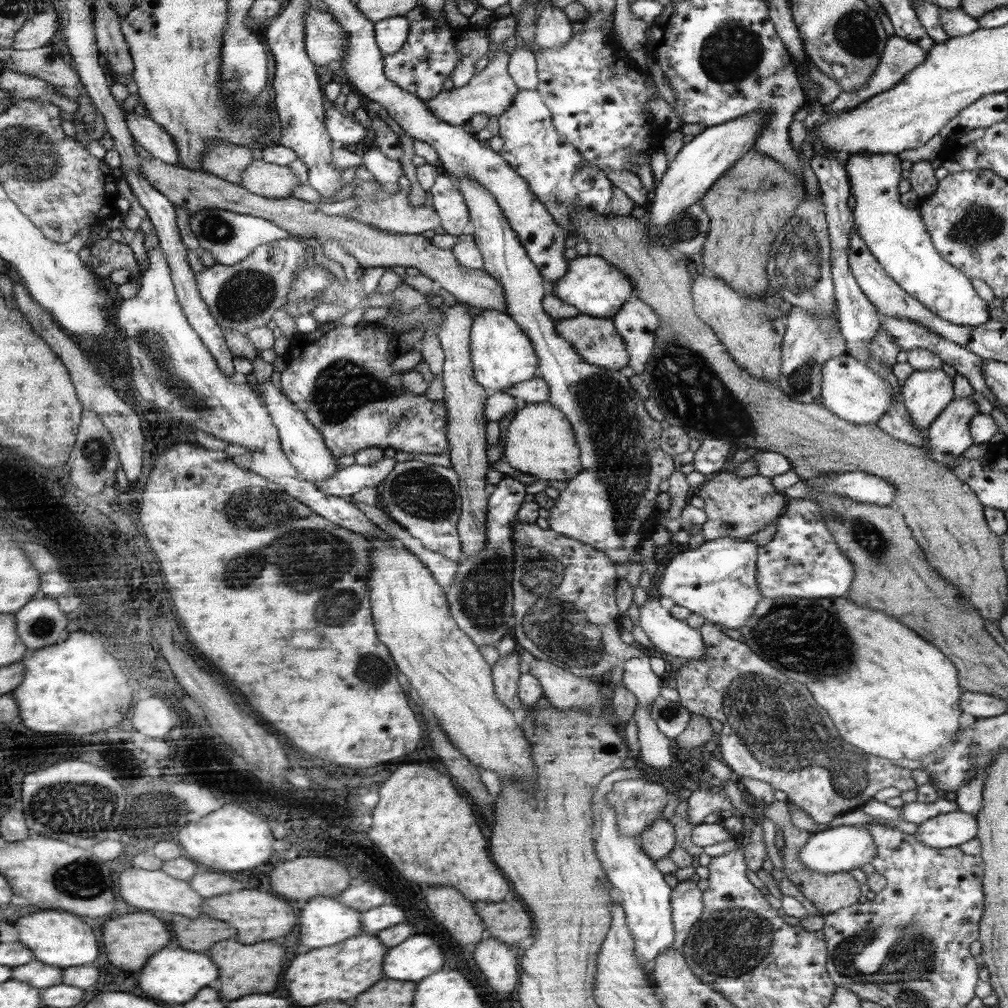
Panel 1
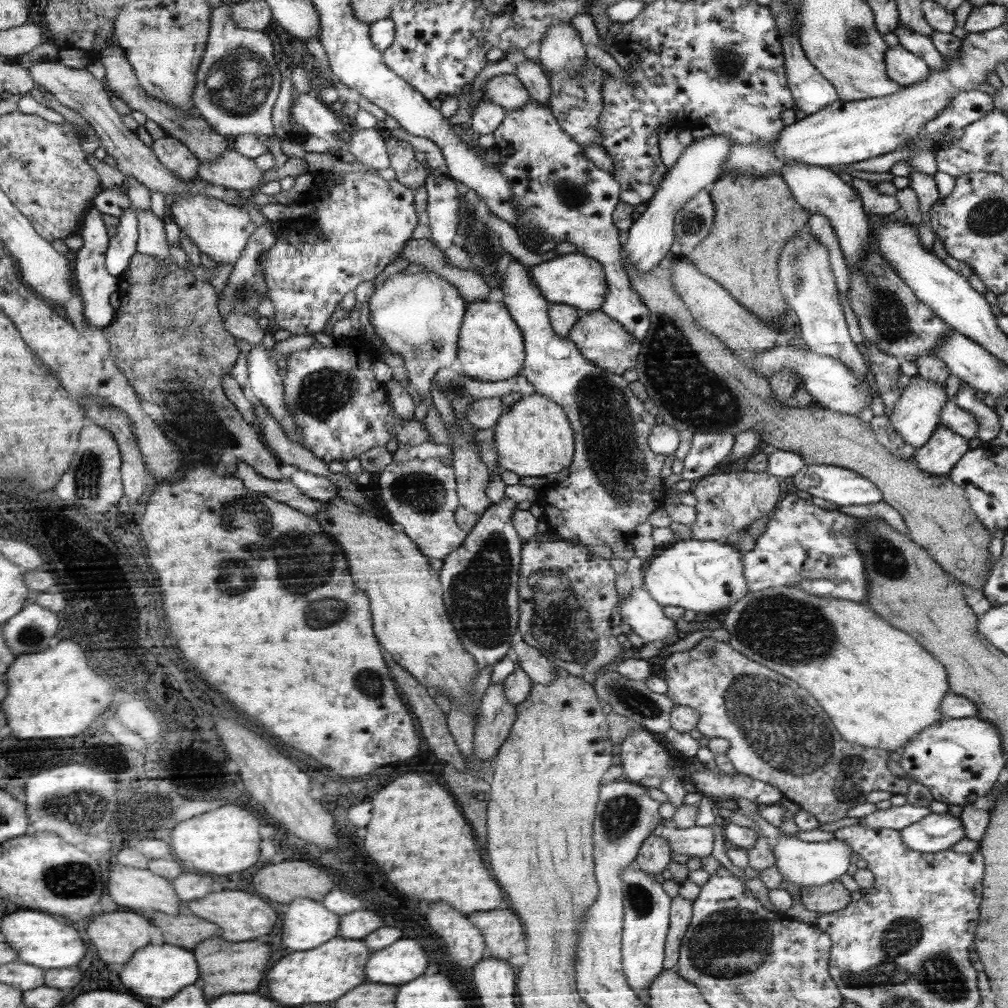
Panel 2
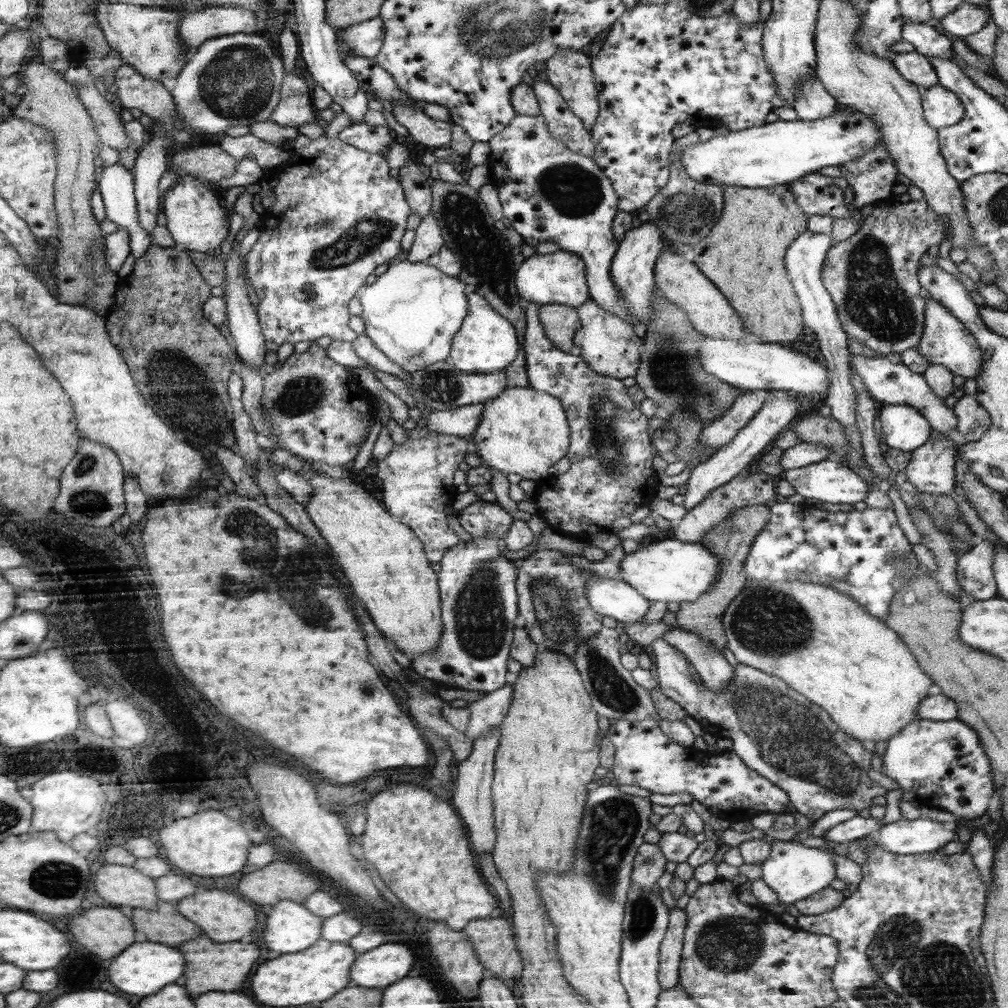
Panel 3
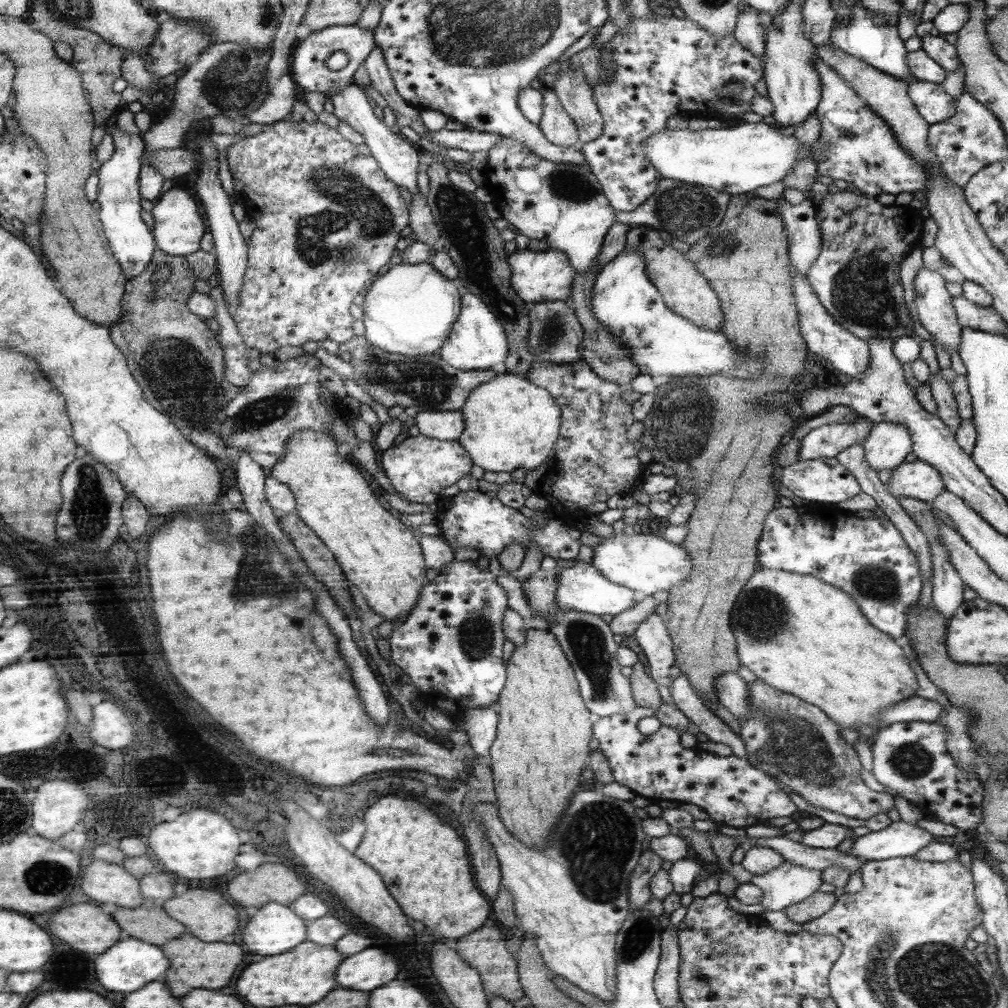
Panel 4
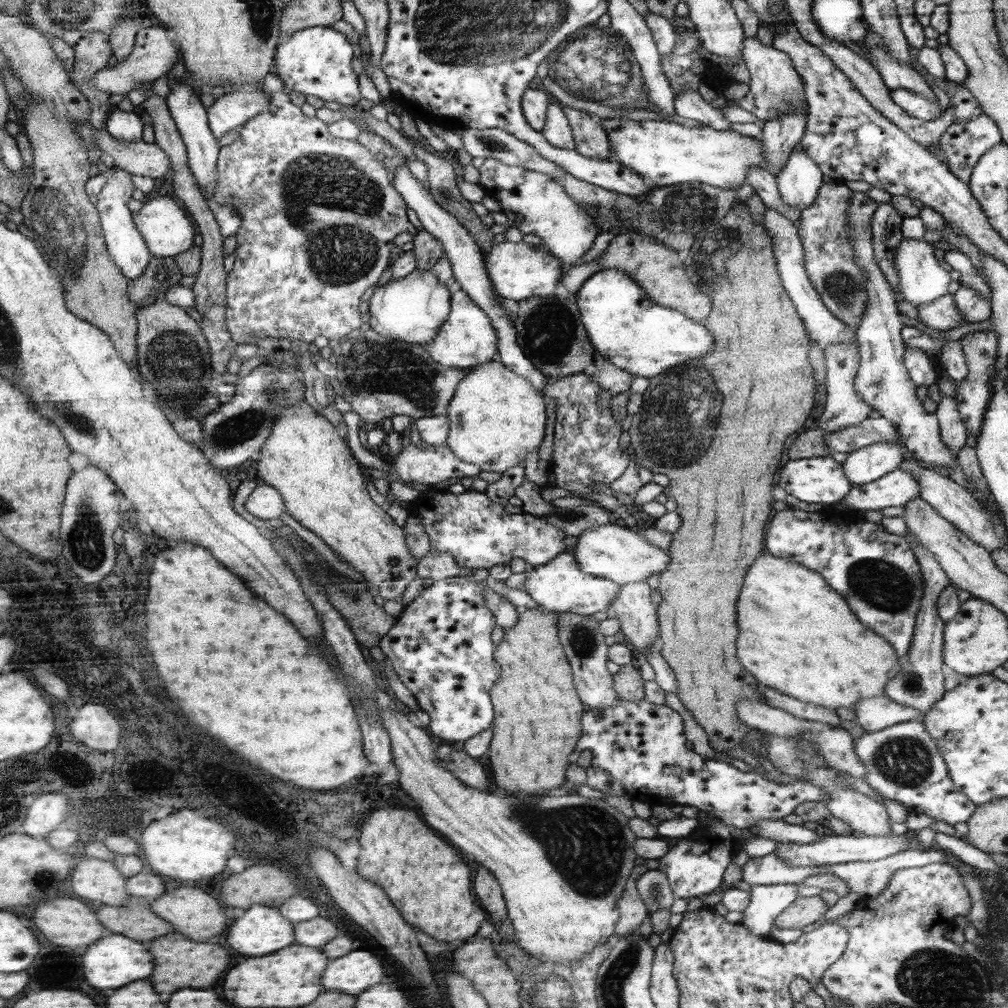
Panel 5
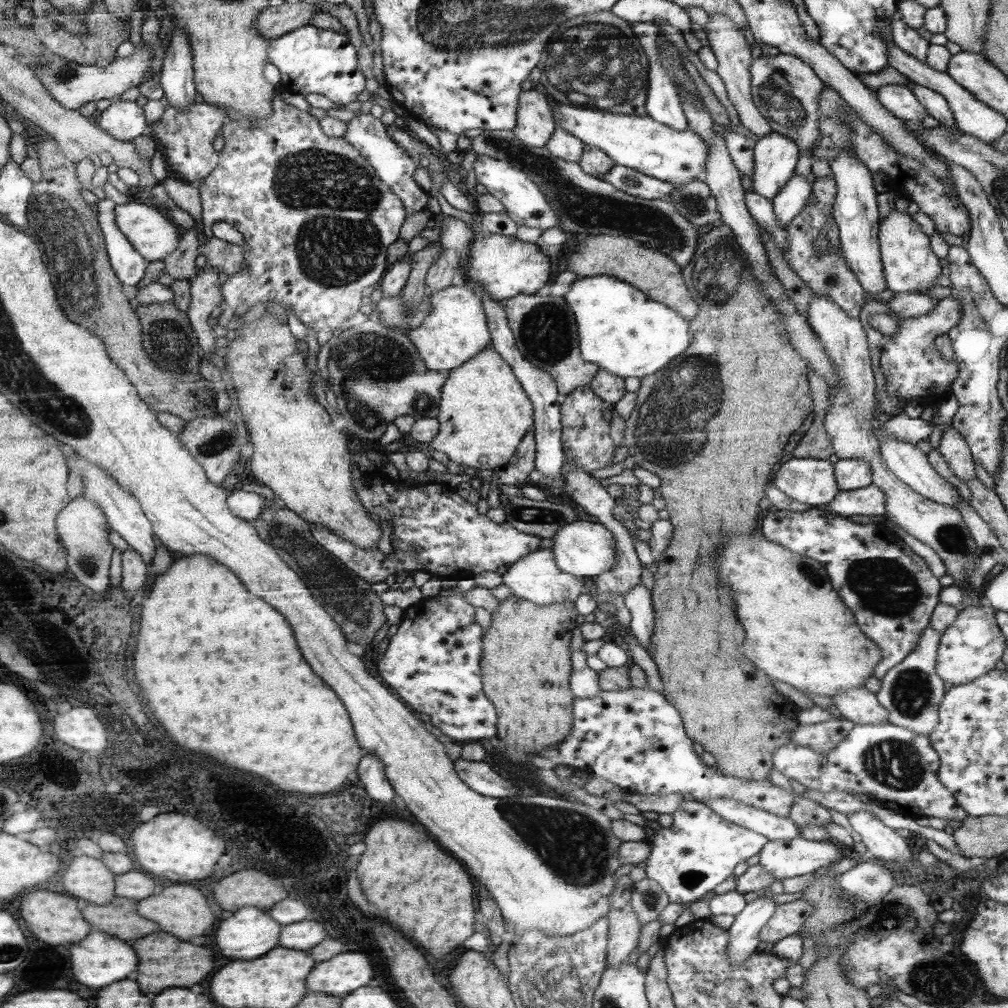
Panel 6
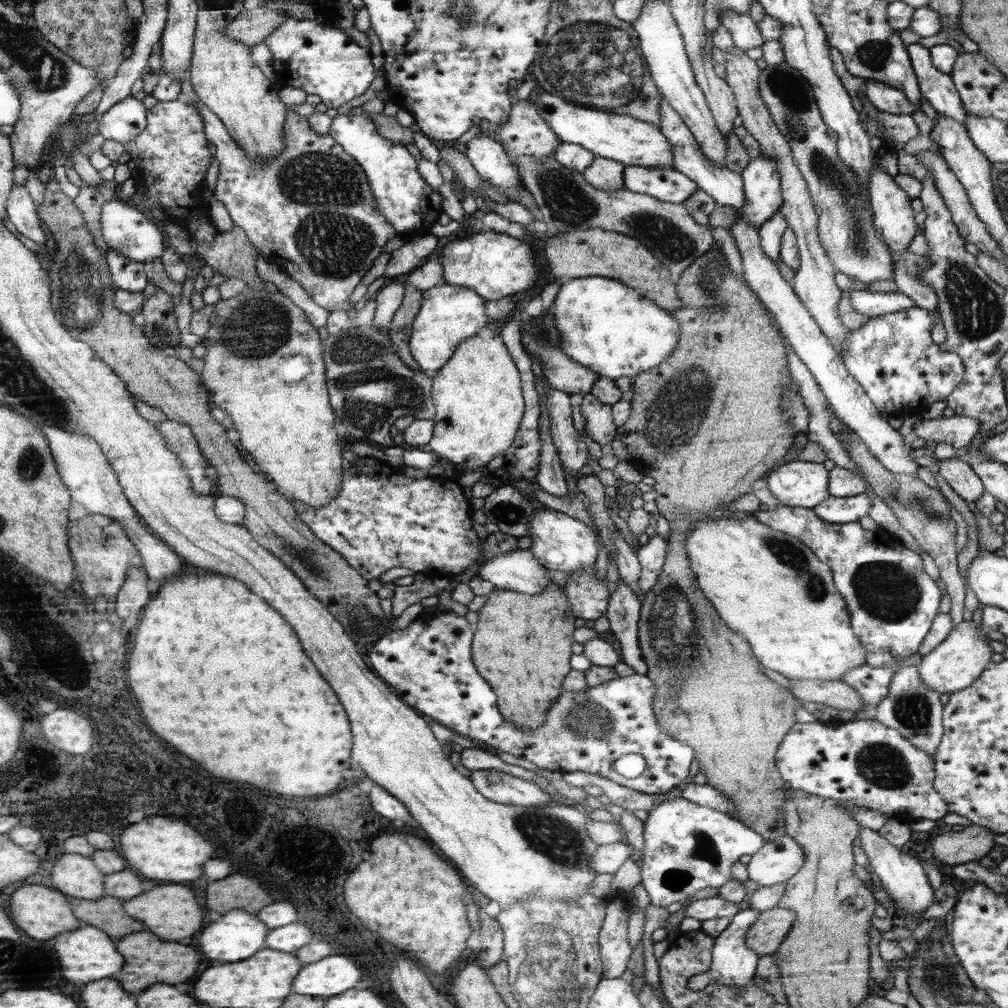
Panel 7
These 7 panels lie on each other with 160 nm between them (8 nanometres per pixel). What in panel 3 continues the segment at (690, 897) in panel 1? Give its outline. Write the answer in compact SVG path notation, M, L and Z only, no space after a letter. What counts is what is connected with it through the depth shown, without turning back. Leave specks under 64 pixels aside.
M674 907L670 910L670 927L660 946L660 972L658 972L658 980L664 990L679 986L686 924L688 921L684 909Z

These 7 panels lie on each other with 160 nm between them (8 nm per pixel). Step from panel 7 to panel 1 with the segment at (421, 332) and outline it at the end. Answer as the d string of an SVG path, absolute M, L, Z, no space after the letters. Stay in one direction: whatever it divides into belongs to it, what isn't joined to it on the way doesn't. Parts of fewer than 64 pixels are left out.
M483 310L480 316L474 316L470 353L474 376L485 388L500 392L537 377L539 356L534 352L533 342L508 313Z

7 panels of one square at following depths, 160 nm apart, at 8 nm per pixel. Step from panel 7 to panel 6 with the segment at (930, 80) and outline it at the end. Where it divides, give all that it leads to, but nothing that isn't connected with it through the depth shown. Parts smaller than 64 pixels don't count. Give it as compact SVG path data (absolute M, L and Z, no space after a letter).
M898 9L894 11L891 18L891 35L896 45L903 48L915 59L925 62L930 46L930 41L924 39L918 31L910 28L902 19Z

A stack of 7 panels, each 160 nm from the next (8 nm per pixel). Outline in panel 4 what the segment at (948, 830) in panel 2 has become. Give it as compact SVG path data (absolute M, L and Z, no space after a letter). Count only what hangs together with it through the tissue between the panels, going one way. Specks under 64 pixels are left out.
M894 822L880 831L855 836L850 856L868 860L890 860L916 855L934 840L934 835L910 822Z

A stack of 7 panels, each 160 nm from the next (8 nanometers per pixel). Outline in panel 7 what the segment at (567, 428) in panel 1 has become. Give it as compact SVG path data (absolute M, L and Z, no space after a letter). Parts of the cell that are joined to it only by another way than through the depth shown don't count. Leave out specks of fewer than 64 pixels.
M478 335L464 341L454 351L453 358L432 380L437 414L433 418L433 437L428 444L431 452L439 455L442 461L484 470L490 460L510 448L525 411L520 374L510 354L506 352L502 338L482 340Z

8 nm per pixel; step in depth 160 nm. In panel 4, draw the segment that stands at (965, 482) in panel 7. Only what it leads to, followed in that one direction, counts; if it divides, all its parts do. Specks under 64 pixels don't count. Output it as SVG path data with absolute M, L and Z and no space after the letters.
M936 374L934 380L930 380L931 397L935 400L937 414L954 432L962 422L957 411L957 400L955 399L950 382L944 380L941 374Z

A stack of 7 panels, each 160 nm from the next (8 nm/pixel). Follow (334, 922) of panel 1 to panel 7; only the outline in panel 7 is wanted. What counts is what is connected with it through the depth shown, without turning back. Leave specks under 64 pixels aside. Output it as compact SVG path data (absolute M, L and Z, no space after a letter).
M234 909L222 916L218 922L212 922L206 926L206 932L200 932L198 938L198 950L208 960L220 960L220 962L238 962L238 960L250 959L256 952L266 948L268 928L264 922L260 922L256 916L248 914L246 909Z

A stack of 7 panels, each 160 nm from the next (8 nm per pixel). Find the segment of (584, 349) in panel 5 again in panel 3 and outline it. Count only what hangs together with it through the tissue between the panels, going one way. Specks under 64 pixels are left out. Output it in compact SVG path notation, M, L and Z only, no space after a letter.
M564 304L540 305L538 318L542 322L546 338L556 348L566 353L575 351L576 342L573 338L582 327L580 314L576 309Z

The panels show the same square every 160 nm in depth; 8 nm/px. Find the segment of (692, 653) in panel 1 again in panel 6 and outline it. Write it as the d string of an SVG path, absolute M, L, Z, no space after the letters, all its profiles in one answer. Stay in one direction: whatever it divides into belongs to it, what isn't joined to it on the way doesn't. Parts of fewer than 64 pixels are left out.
M550 549L531 552L518 562L504 566L500 572L502 585L508 586L514 595L542 606L560 602L575 603L580 594L589 593L583 578L563 571L555 560L555 552Z

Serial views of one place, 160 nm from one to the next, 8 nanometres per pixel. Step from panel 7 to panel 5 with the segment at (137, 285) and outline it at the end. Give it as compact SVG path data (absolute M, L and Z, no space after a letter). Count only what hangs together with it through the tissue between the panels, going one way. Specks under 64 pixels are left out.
M113 169L107 172L106 184L97 195L98 212L101 212L101 227L105 233L105 243L108 245L110 256L122 267L122 272L130 279L137 279L145 274L150 259L153 258L141 230L134 220L134 213L128 208L128 201L136 190L130 171Z

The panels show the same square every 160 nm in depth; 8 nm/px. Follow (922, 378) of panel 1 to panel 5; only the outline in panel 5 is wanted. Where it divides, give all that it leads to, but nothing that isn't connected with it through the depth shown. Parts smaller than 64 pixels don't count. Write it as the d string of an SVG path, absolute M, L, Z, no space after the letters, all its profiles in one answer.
M878 442L850 453L842 463L843 471L852 484L868 484L896 470L905 452L902 444Z

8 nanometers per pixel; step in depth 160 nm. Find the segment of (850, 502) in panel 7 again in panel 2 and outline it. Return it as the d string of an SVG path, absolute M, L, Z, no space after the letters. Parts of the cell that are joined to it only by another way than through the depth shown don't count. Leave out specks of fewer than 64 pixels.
M939 424L930 441L915 450L913 458L923 471L931 475L949 476L954 465L970 449L968 441L946 425Z

